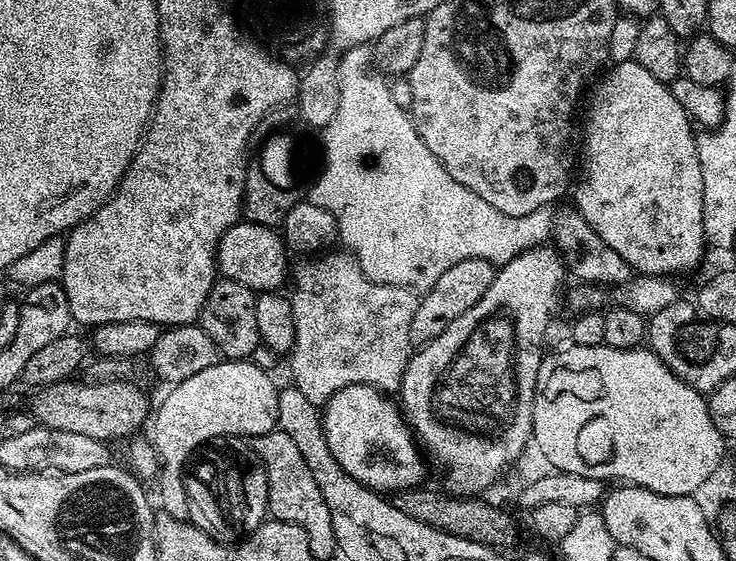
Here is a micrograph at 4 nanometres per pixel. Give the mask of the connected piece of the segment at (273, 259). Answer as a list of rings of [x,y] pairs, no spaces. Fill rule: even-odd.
[[[238,222],[222,234],[220,245],[216,247],[216,267],[225,280],[242,282],[242,286],[253,292],[274,292],[285,287],[290,276],[289,253],[281,233],[275,228],[261,224]],[[284,284],[284,285],[283,285]]]

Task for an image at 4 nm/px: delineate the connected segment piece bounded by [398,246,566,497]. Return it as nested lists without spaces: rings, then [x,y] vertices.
[[[541,246],[538,248],[531,248],[530,250],[526,250],[522,254],[518,254],[518,258],[514,258],[510,262],[506,262],[505,264],[499,265],[498,271],[496,273],[496,277],[494,278],[494,282],[490,282],[490,286],[486,290],[486,294],[482,294],[482,298],[478,298],[478,302],[474,302],[474,306],[470,306],[470,310],[466,310],[466,314],[462,314],[458,318],[454,318],[454,322],[450,322],[450,326],[446,326],[446,330],[442,330],[442,334],[438,334],[438,338],[434,338],[428,344],[419,345],[409,355],[408,365],[406,366],[406,370],[404,371],[404,377],[402,378],[402,382],[400,383],[400,391],[398,393],[398,404],[402,409],[404,414],[404,419],[407,420],[409,428],[412,429],[415,439],[419,441],[422,445],[423,451],[427,453],[429,457],[433,456],[434,459],[437,460],[438,463],[444,467],[444,484],[449,493],[451,493],[454,497],[475,497],[477,494],[484,494],[484,491],[487,490],[491,484],[496,484],[500,479],[504,476],[504,471],[507,470],[508,467],[511,466],[512,463],[515,462],[516,459],[519,458],[520,455],[524,452],[524,447],[529,447],[530,441],[532,440],[532,415],[534,414],[534,386],[536,385],[536,379],[538,378],[538,370],[540,369],[540,361],[544,359],[546,355],[546,349],[544,349],[544,335],[548,332],[548,327],[552,324],[552,315],[555,314],[556,311],[560,308],[560,300],[562,304],[562,297],[565,295],[566,287],[564,288],[564,274],[566,276],[566,265],[564,262],[564,257],[560,255],[559,252],[556,251],[555,247],[552,246]]]

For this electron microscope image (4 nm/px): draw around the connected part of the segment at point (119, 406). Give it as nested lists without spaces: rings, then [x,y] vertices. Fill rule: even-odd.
[[[126,378],[90,380],[90,383],[67,379],[33,393],[31,415],[39,425],[66,430],[89,438],[113,442],[116,438],[131,437],[150,416],[147,396]]]

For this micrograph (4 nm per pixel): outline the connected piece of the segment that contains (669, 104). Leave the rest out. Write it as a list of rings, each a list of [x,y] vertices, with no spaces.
[[[628,58],[621,64],[610,68],[603,73],[604,81],[593,90],[592,101],[588,104],[588,117],[584,120],[584,177],[580,181],[578,181],[579,179],[575,181],[574,207],[580,217],[600,235],[602,242],[606,242],[606,246],[610,246],[610,250],[614,250],[618,254],[622,254],[622,258],[626,258],[633,273],[641,276],[676,278],[679,277],[679,272],[694,267],[703,258],[704,248],[706,249],[704,227],[702,226],[702,166],[698,166],[697,137],[692,136],[694,125],[689,120],[686,110],[678,102],[678,98],[674,98],[671,87],[665,81],[654,78],[654,74],[649,74],[635,58]]]

